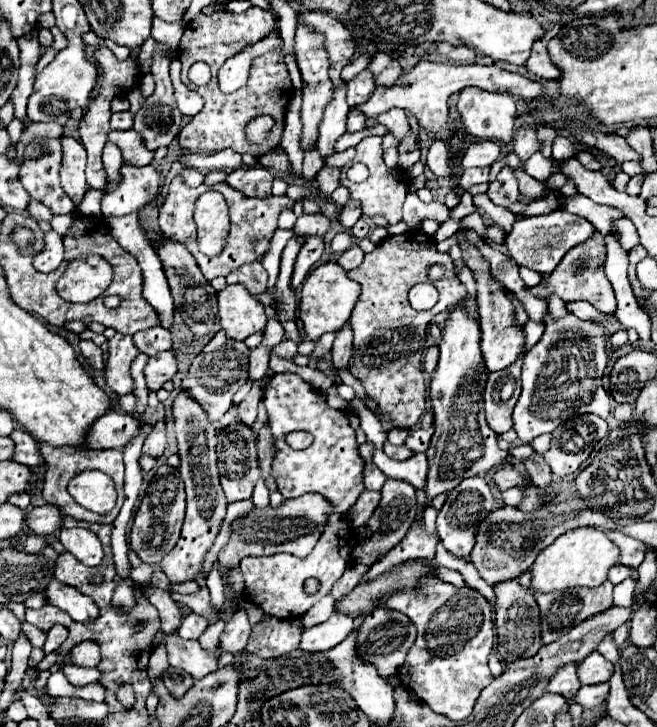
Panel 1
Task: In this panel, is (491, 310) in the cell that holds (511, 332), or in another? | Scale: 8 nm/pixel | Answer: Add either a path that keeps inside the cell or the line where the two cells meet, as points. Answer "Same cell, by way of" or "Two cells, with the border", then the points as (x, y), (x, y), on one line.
Same cell, by way of (507, 332)

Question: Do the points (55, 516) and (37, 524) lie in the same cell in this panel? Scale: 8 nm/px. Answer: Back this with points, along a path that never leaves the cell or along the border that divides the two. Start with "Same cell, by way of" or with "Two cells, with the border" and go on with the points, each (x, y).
Same cell, by way of (46, 523)

